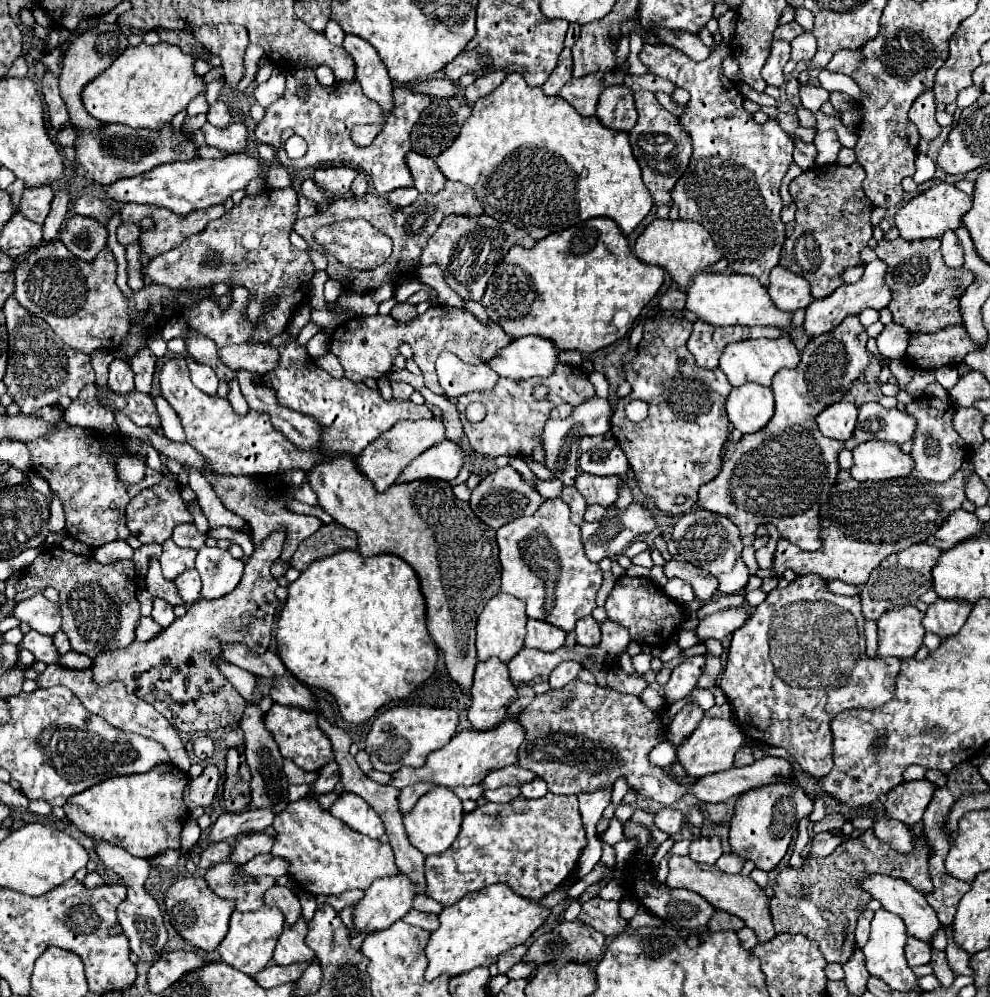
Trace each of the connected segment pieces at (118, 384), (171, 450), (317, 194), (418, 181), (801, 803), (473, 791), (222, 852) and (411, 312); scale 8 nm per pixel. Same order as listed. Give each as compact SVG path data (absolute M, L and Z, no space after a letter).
M113 359L109 365L109 387L115 393L127 393L135 389L133 385L133 371L127 359Z
M153 433L149 437L149 441L153 443L153 447L161 453L165 453L169 459L175 459L179 461L181 465L187 463L189 467L195 467L195 469L201 469L201 457L199 453L189 445L189 443L173 443L169 441L167 437L159 437L157 433Z
M305 179L303 183L301 183L301 195L305 195L305 197L309 197L309 199L313 199L315 203L323 203L323 201L327 201L327 203L331 203L333 199L331 197L327 197L311 179Z
M409 153L407 165L411 169L411 175L415 179L415 189L419 193L439 193L445 187L445 175L439 171L437 163L425 155L419 153Z
M771 785L747 791L735 805L735 815L729 825L729 847L731 853L743 861L753 861L757 869L773 871L785 857L795 833L799 819L813 811L813 801L803 789L793 785Z
M455 787L455 795L459 799L479 799L483 793L481 787Z
M221 841L221 843L211 843L207 845L203 851L201 851L201 867L207 869L207 867L213 867L217 863L223 863L223 861L229 861L229 855L231 855L231 845L227 841Z
M399 303L391 309L391 317L401 321L401 323L407 323L417 317L416 305L409 305L409 303Z

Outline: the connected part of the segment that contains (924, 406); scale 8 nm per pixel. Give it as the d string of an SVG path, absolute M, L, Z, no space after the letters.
M917 399L909 403L907 413L915 417L917 429L915 429L915 439L913 439L913 449L911 457L915 461L915 467L911 471L913 477L917 479L929 479L929 481L947 481L963 463L967 449L963 439L955 433L951 419L955 413L955 407L949 401L939 401L939 399Z

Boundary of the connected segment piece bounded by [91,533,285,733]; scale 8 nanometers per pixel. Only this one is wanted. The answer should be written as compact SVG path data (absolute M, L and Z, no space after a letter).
M283 533L269 535L249 557L245 575L231 593L213 601L203 597L197 599L183 617L177 617L159 637L147 643L133 641L125 649L97 655L91 665L95 683L101 687L113 681L125 683L127 691L133 695L139 693L141 699L151 703L181 733L213 731L237 725L245 709L245 699L219 673L213 659L221 657L219 643L245 643L255 653L267 651L279 609L279 599L275 595L279 583L269 573L269 567L281 555L283 541Z

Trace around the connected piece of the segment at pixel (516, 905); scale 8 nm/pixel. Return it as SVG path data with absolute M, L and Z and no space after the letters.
M495 883L485 887L483 891L475 891L465 895L459 903L445 907L439 913L439 929L431 933L429 943L425 947L425 955L429 959L427 979L435 979L441 973L459 975L467 973L479 965L491 965L497 957L521 943L525 943L535 929L549 917L551 909L539 905L539 901L523 899L523 895L511 891L505 883Z

